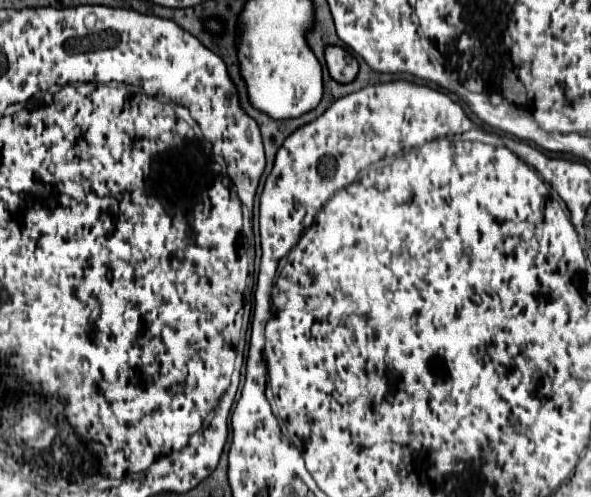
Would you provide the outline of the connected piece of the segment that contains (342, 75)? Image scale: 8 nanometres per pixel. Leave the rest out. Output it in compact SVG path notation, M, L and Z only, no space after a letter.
M326 47L326 65L334 81L350 83L358 75L358 59L342 47Z

